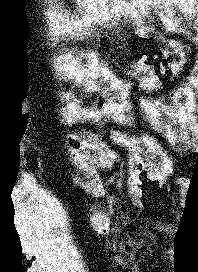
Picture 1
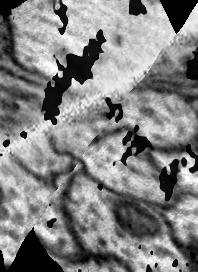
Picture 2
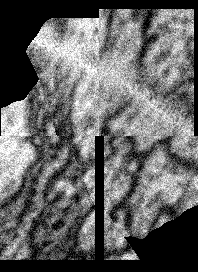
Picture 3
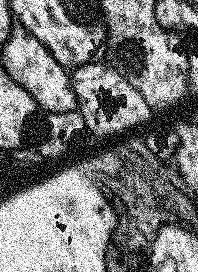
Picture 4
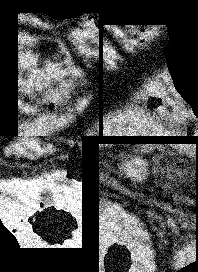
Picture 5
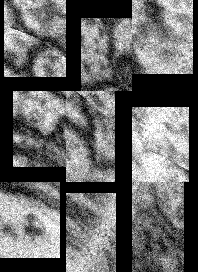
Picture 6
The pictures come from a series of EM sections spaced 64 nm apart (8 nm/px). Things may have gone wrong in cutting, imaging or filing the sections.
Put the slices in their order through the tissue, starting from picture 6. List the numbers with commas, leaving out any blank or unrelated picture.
6, 1, 5, 3, 2, 4

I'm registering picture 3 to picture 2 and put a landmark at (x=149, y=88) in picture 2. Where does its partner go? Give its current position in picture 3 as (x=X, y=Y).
(x=70, y=111)

